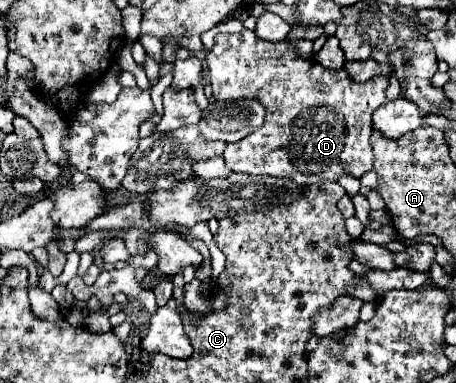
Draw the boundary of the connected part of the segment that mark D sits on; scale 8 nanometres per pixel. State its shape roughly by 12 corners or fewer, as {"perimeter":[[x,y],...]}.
{"perimeter":[[219,33],[215,101],[261,129],[225,165],[297,185],[373,169],[387,79],[353,81],[287,41]]}

